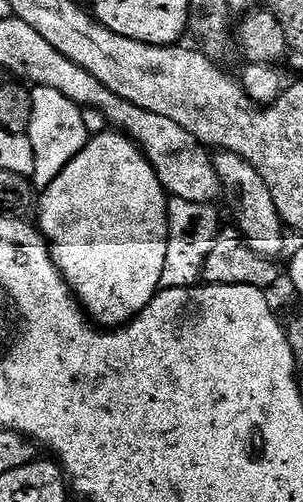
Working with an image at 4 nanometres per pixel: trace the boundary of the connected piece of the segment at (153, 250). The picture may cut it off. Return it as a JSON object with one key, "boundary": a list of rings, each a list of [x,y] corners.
{"boundary":[[[106,131],[100,134],[99,137],[90,138],[86,147],[64,167],[61,175],[57,175],[57,179],[53,179],[53,183],[49,183],[49,187],[42,190],[41,196],[37,201],[37,214],[39,213],[37,228],[46,237],[48,245],[51,246],[51,253],[55,258],[56,265],[62,270],[63,277],[66,278],[67,284],[70,285],[72,293],[79,298],[80,306],[82,306],[88,318],[96,326],[126,326],[128,322],[139,316],[139,312],[155,298],[156,293],[159,292],[161,286],[164,284],[163,268],[167,265],[167,249],[169,250],[169,238],[172,234],[172,222],[167,217],[168,204],[169,194],[163,188],[157,171],[152,167],[147,156],[143,154],[143,150],[126,133],[118,131]]]}

